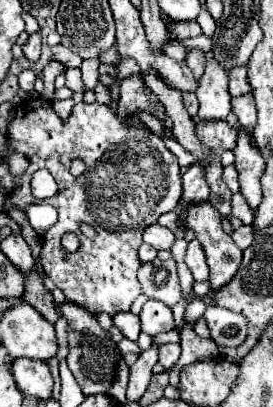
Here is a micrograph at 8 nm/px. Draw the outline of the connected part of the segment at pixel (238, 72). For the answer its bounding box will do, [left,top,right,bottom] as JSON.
[230,65,250,97]

